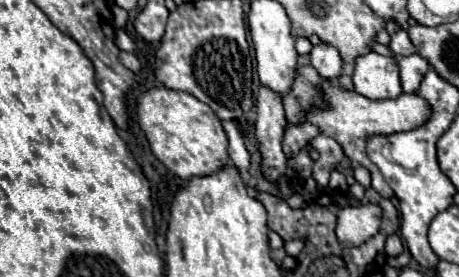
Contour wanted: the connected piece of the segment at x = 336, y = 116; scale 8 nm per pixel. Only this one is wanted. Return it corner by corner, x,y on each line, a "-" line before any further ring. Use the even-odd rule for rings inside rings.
322,80
320,84
320,102
326,106
326,108
320,108
320,106
312,106
310,110
304,112
306,120
316,124
318,130
324,134
324,136
330,136
334,138
336,142
342,144
344,148
344,154
350,158
350,164
352,168
356,166
364,166
370,170
372,174
372,188
384,196
384,198
392,198
388,196
388,192
392,192
388,188
388,182
382,178
380,170
376,166
372,166
370,158
366,156
366,138
372,136
372,134
392,134
392,132
404,132
404,130
412,130
420,124
424,124
428,120
428,102
424,102
420,96
416,94
406,94
402,92
398,98
388,98
388,100
370,100
354,90
346,90
342,86
336,86
332,84
330,80

